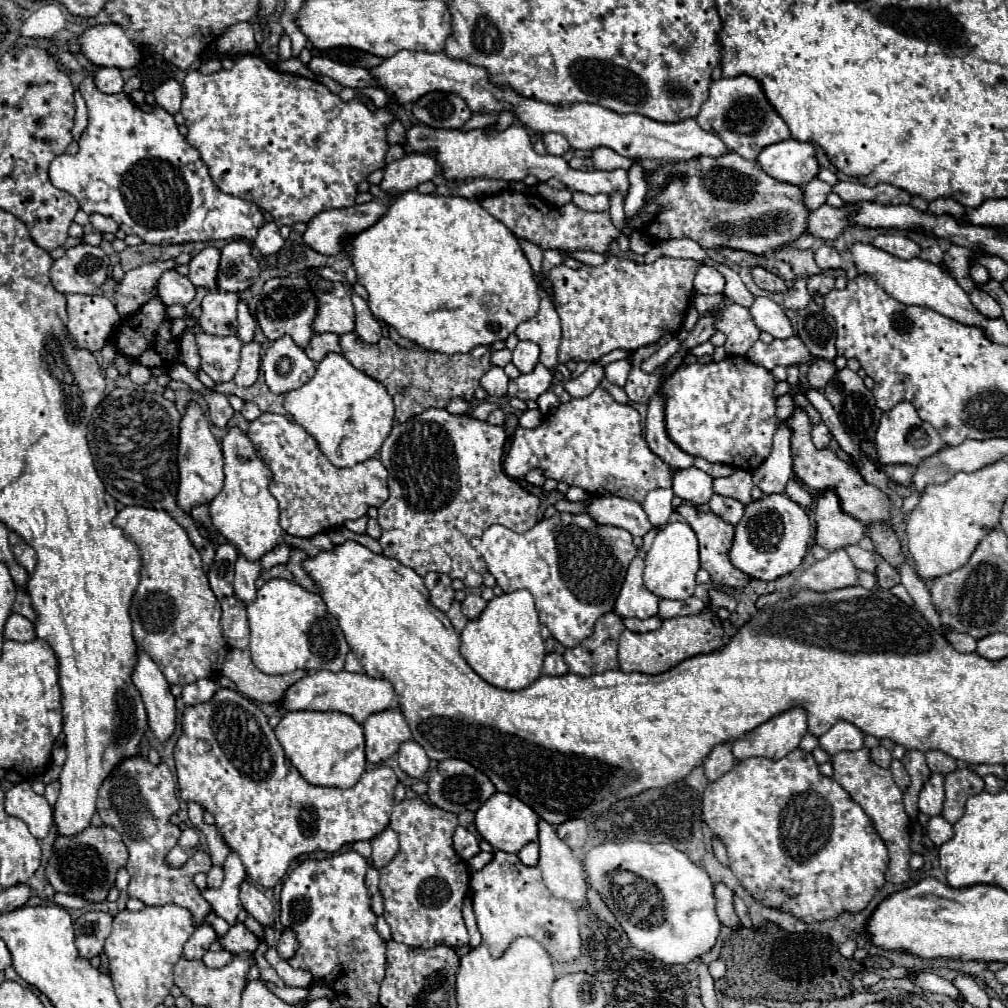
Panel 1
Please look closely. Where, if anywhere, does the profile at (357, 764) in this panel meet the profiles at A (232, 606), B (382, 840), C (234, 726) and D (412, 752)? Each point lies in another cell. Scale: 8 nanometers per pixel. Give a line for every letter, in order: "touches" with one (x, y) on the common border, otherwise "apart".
A: apart
B: apart
C: touches (300, 773)
D: apart

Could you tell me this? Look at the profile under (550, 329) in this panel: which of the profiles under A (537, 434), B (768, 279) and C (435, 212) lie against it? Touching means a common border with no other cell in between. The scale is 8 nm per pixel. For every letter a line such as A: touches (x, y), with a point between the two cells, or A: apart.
A: apart
B: apart
C: touches (535, 314)

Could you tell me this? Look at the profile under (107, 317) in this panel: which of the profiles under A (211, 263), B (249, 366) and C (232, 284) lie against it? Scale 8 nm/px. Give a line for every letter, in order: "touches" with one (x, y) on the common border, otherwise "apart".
A: apart
B: apart
C: apart

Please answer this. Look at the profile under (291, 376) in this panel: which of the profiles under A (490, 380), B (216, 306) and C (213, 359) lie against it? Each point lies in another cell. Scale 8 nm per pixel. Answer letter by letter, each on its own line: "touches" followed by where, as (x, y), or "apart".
A: apart
B: apart
C: apart

